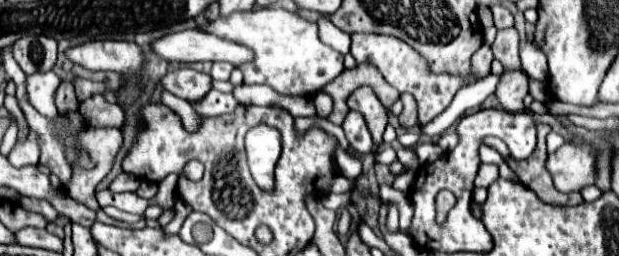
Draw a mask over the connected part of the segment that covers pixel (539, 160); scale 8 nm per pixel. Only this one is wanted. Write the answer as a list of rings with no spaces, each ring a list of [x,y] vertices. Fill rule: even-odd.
[[[539,124],[537,126],[537,148],[535,152],[527,158],[527,160],[513,160],[509,158],[507,164],[515,170],[515,174],[523,180],[523,184],[527,188],[531,188],[539,200],[553,204],[553,206],[577,206],[583,202],[583,198],[579,194],[563,194],[553,186],[553,180],[549,176],[549,170],[545,168],[545,160],[547,160],[546,137],[551,132],[551,126],[547,124]]]

